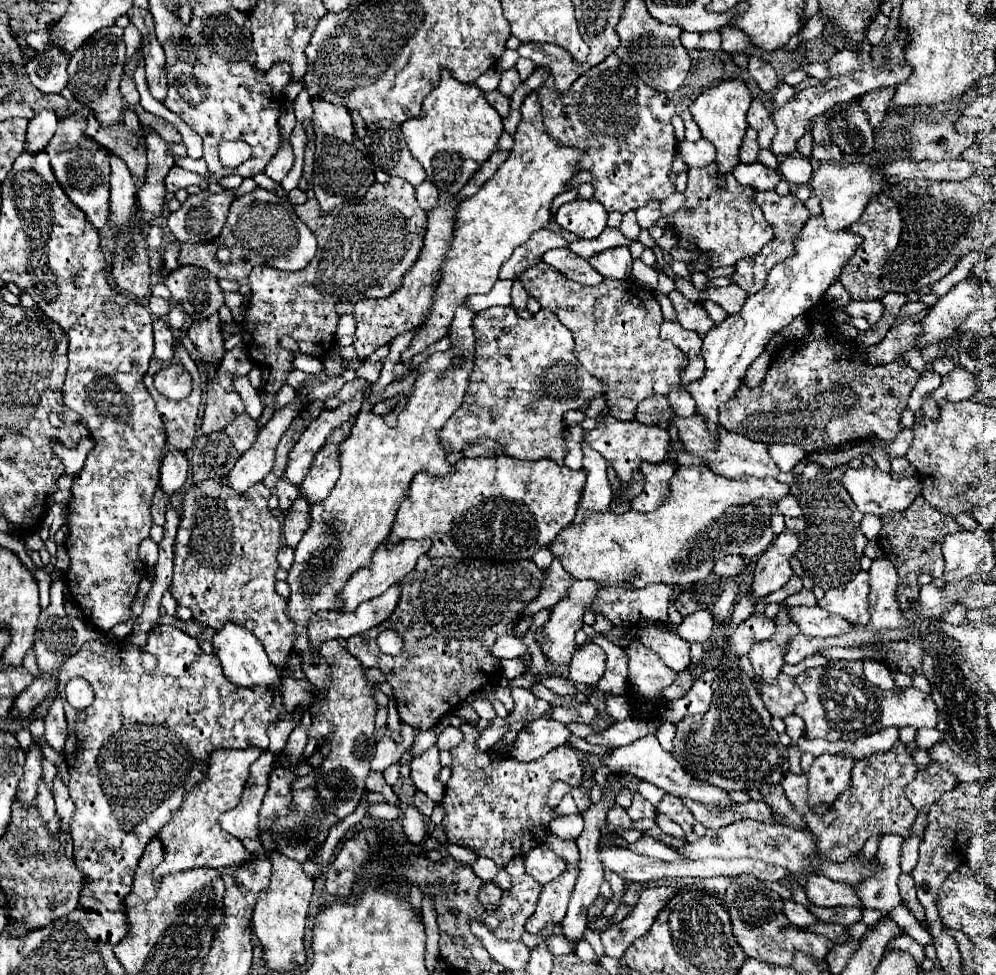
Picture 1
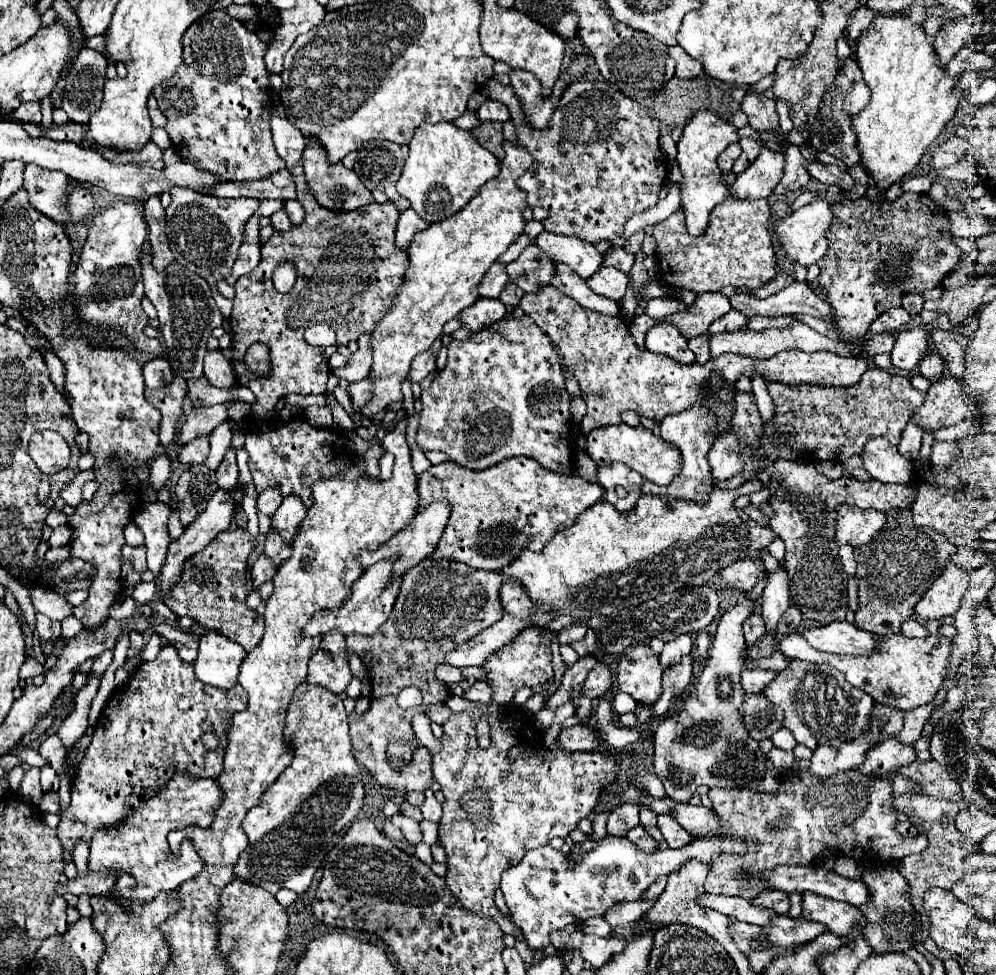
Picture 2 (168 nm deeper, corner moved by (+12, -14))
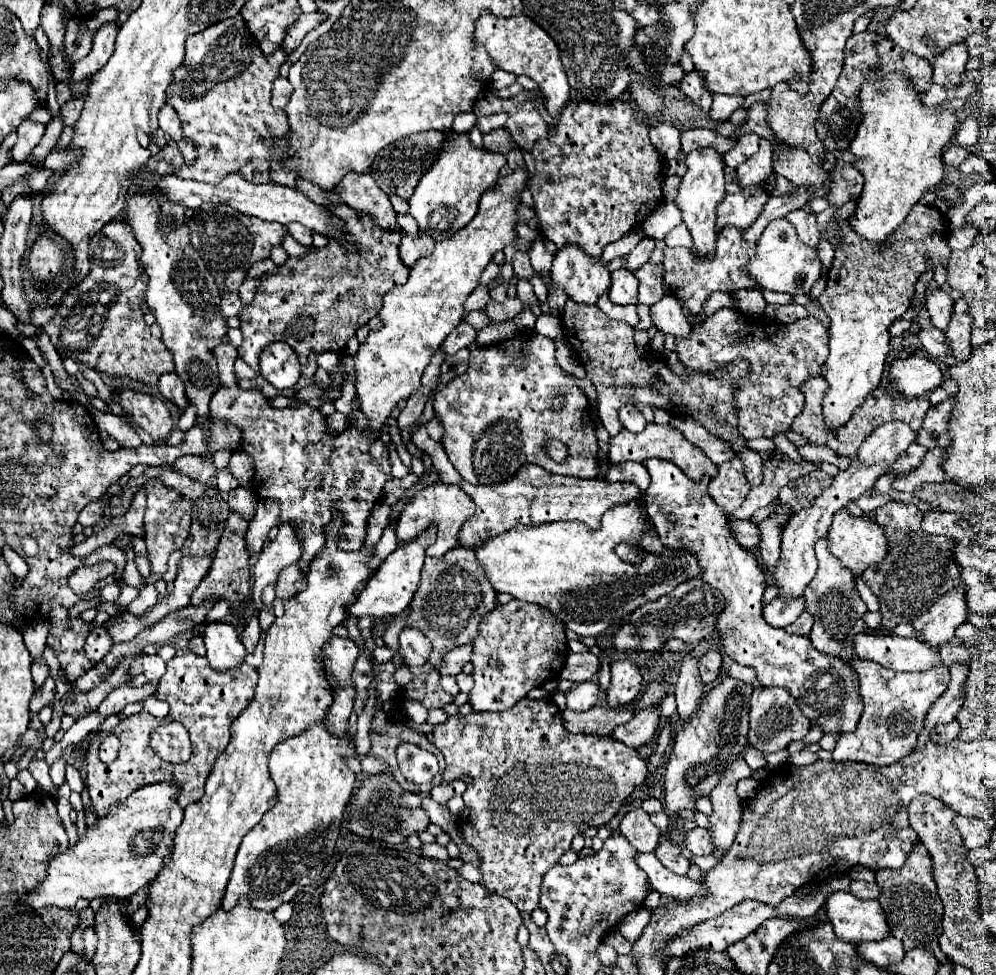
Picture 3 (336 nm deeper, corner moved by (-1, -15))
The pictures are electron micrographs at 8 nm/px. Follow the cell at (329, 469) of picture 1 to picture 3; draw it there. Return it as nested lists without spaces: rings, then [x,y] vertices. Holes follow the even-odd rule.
[[[283,523],[279,527],[277,537],[271,541],[267,549],[259,553],[257,565],[253,569],[253,589],[251,597],[255,601],[255,611],[261,609],[261,593],[269,583],[275,583],[279,577],[279,571],[291,563],[297,563],[303,553],[301,539],[295,539],[295,531]]]

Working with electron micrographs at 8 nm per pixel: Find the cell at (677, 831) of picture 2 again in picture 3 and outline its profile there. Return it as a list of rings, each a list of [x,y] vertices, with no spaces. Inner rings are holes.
[[[695,827],[695,829],[687,831],[685,833],[685,847],[693,855],[707,855],[711,851],[711,837],[709,837],[707,829]]]

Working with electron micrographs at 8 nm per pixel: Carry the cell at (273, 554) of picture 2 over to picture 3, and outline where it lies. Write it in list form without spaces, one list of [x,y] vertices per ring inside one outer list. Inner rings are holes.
[[[297,565],[285,567],[283,575],[279,575],[279,581],[277,581],[275,589],[277,589],[277,597],[281,597],[281,599],[287,599],[289,595],[295,595],[297,591],[303,591],[305,589],[305,577],[303,577],[301,569]]]

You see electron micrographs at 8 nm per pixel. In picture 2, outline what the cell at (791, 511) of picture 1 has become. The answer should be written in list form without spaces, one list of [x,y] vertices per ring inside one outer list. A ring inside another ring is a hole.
[[[748,520],[744,524],[748,528],[748,540],[750,540],[750,544],[744,548],[744,552],[748,558],[756,558],[758,552],[764,550],[774,540],[774,532],[770,528],[764,528],[764,526],[752,522],[752,520]]]

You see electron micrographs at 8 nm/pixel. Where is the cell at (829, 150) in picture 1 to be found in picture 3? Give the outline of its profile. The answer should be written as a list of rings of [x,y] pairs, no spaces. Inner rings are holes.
[[[839,161],[835,165],[835,169],[829,173],[829,181],[831,181],[831,187],[829,187],[827,199],[829,199],[831,205],[841,207],[847,201],[861,195],[863,175],[859,175],[859,171],[857,171],[857,167],[853,163]]]

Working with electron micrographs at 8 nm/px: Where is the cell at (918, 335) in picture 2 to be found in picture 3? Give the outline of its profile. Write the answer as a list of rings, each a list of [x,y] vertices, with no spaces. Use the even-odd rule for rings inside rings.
[[[917,354],[894,361],[888,375],[889,386],[905,397],[923,397],[941,385],[943,379],[938,364]]]

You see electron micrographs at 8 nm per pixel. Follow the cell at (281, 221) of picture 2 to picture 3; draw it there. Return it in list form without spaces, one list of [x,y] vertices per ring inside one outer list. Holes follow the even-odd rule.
[[[289,223],[287,229],[289,229],[291,237],[293,237],[297,243],[301,243],[301,245],[311,245],[311,229],[307,229],[307,227],[299,225],[299,223]]]

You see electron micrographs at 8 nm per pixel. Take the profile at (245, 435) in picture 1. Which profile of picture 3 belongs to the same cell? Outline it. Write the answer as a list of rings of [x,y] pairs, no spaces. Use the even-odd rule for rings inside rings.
[[[239,485],[239,487],[231,489],[231,491],[227,493],[227,497],[229,497],[229,507],[231,507],[231,511],[239,513],[239,515],[245,517],[245,519],[253,519],[257,505],[255,505],[255,501],[253,501],[253,495],[251,495],[245,487]]]

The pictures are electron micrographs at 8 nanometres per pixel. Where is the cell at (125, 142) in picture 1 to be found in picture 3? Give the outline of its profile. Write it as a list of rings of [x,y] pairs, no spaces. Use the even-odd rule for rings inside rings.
[[[168,139],[167,144],[162,147],[156,155],[153,155],[146,163],[146,166],[159,173],[175,173],[183,165],[183,155],[179,151],[177,143],[172,139]]]

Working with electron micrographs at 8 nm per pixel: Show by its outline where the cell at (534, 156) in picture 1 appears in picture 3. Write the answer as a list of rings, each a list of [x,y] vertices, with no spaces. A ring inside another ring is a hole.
[[[515,169],[499,179],[495,189],[481,195],[479,211],[471,223],[455,231],[451,237],[437,241],[433,253],[411,267],[409,281],[393,287],[383,297],[383,307],[379,311],[383,327],[371,331],[365,345],[361,345],[355,355],[357,399],[361,401],[361,411],[367,415],[373,431],[381,431],[399,401],[409,399],[419,391],[431,355],[435,355],[443,339],[463,321],[463,303],[479,285],[485,265],[497,251],[517,239],[517,207],[527,179],[527,169]]]

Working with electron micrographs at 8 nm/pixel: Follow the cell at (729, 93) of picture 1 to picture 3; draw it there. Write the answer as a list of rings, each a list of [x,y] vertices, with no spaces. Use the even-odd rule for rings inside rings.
[[[697,147],[693,149],[687,159],[687,173],[683,175],[681,187],[679,187],[679,195],[677,195],[677,205],[683,211],[683,221],[689,227],[695,247],[697,247],[697,255],[703,257],[709,251],[715,251],[715,243],[717,243],[717,205],[723,201],[725,195],[725,179],[723,179],[723,155],[715,149],[715,147]]]

